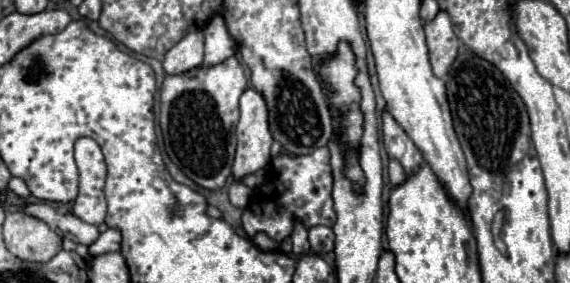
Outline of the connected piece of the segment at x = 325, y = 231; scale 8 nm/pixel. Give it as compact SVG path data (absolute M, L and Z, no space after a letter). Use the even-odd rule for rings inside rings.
M314 226L310 228L310 246L316 254L328 254L330 250L334 250L334 232L328 226Z

